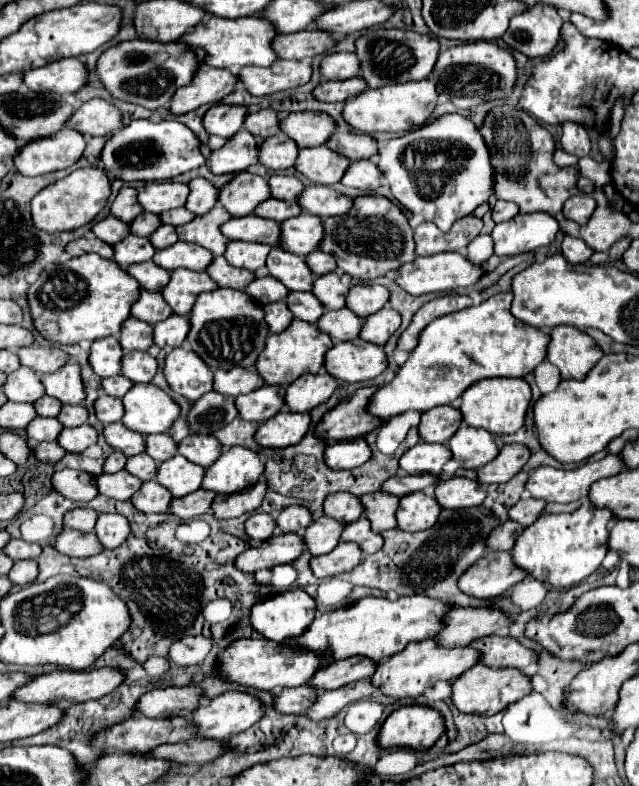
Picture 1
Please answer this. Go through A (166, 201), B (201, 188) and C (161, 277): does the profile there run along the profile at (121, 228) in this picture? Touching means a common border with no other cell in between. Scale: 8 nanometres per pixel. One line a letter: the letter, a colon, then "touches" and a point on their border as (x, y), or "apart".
A: apart
B: apart
C: apart

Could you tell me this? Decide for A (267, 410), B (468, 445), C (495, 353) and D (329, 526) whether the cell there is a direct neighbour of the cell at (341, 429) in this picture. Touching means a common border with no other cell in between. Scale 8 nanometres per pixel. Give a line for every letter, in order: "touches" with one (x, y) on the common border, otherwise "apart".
A: apart
B: apart
C: touches (371, 411)
D: apart

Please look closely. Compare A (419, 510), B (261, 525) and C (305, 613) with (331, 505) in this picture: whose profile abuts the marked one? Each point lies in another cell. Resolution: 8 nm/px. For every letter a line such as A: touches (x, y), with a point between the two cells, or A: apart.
A: apart
B: apart
C: apart

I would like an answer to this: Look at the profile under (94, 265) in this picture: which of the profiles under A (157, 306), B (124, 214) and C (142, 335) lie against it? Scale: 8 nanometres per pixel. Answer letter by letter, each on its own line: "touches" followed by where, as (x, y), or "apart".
A: touches (134, 302)
B: apart
C: touches (122, 325)

